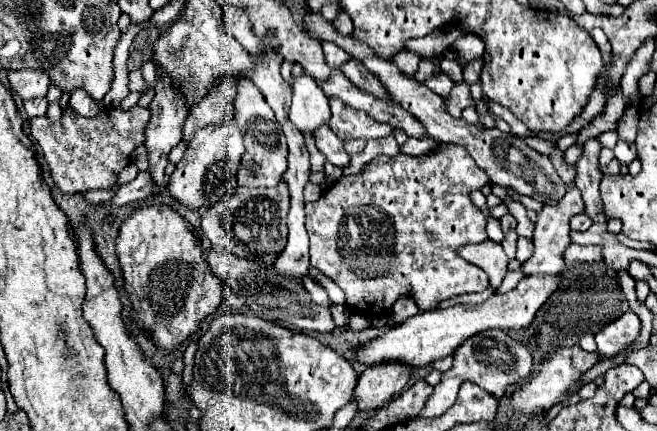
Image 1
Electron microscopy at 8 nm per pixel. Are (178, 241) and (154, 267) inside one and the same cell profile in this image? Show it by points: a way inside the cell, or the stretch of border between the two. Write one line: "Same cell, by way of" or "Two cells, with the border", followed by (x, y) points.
Same cell, by way of (161, 249)

